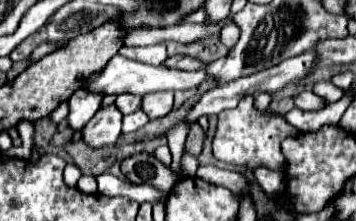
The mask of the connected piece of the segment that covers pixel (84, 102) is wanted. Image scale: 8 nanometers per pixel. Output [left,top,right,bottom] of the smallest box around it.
[68,88,104,130]

